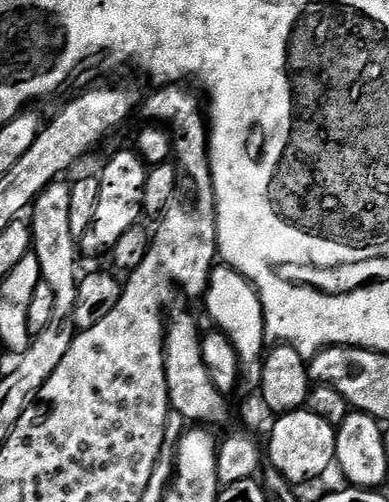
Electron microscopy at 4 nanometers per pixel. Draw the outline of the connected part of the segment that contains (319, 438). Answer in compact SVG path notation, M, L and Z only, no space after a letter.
M308 410L284 412L270 428L270 448L268 444L268 464L284 479L295 486L306 484L317 476L322 476L335 467L337 454L337 434L335 425L324 422L324 418Z

